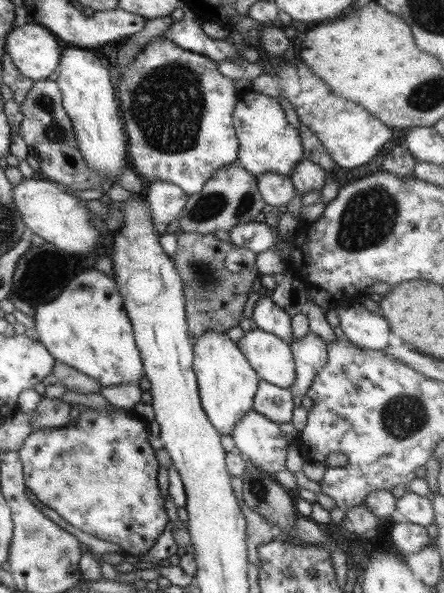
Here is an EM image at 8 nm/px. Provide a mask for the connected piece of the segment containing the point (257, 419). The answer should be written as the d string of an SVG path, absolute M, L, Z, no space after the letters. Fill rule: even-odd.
M251 409L235 426L231 435L236 443L235 450L251 459L261 471L273 476L280 471L287 471L287 442L279 424L267 420Z

